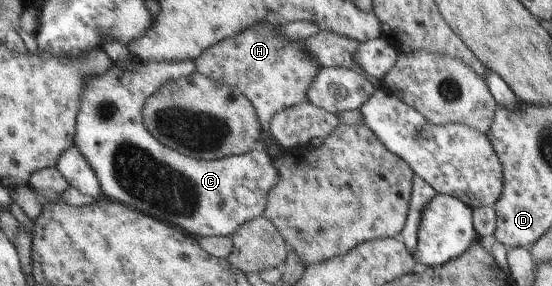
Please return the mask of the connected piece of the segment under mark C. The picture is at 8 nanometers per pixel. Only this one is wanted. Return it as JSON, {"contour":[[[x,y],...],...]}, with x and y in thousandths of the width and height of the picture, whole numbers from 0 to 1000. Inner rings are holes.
{"contour":[[[248,210],[248,217],[243,217],[234,238],[237,241],[237,252],[223,252],[216,231],[208,231],[205,220],[205,234],[194,259],[161,287],[158,315],[152,315],[152,325],[149,329],[145,399],[138,420],[138,483],[132,507],[139,507],[141,521],[152,531],[154,552],[167,573],[168,594],[174,598],[174,608],[179,615],[181,650],[187,657],[187,692],[216,703],[219,713],[228,713],[230,720],[241,724],[275,759],[324,790],[324,797],[330,797],[337,815],[359,832],[397,822],[420,825],[435,790],[476,752],[478,734],[486,727],[486,692],[491,682],[491,664],[498,661],[500,643],[507,633],[507,598],[502,594],[496,559],[493,559],[484,528],[476,524],[476,517],[464,514],[458,517],[458,524],[446,531],[442,542],[422,542],[388,563],[355,556],[306,517],[299,500],[293,500],[290,486],[275,472],[259,427],[257,385],[270,336],[275,336],[284,311],[295,308],[306,283],[321,283],[346,266],[355,248],[351,210],[304,220],[266,220],[264,213]]]}

